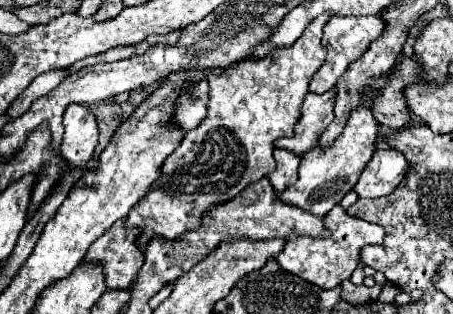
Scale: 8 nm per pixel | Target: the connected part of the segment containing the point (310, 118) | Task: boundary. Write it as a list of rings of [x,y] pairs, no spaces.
[[[334,88],[324,94],[306,94],[296,134],[292,138],[278,140],[276,148],[286,148],[296,154],[310,150],[316,144],[316,136],[320,136],[320,132],[334,120],[334,96]]]

